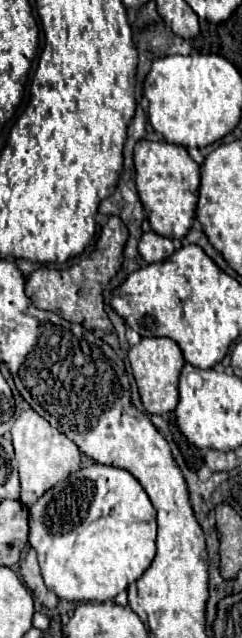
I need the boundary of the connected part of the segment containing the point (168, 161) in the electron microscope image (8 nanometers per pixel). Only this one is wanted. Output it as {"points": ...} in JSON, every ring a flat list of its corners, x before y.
{"points":[[148,139,136,143,134,165,136,165,136,189,144,205,144,211,148,215,152,231,164,237,182,239,188,233,196,211,200,165,188,155,184,147,166,141,148,141]]}

